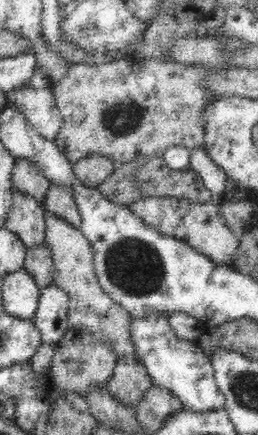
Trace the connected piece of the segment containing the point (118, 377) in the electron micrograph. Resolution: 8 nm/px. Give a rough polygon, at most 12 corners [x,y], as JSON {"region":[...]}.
{"region":[[117,359],[107,389],[136,407],[152,378],[141,362]]}

